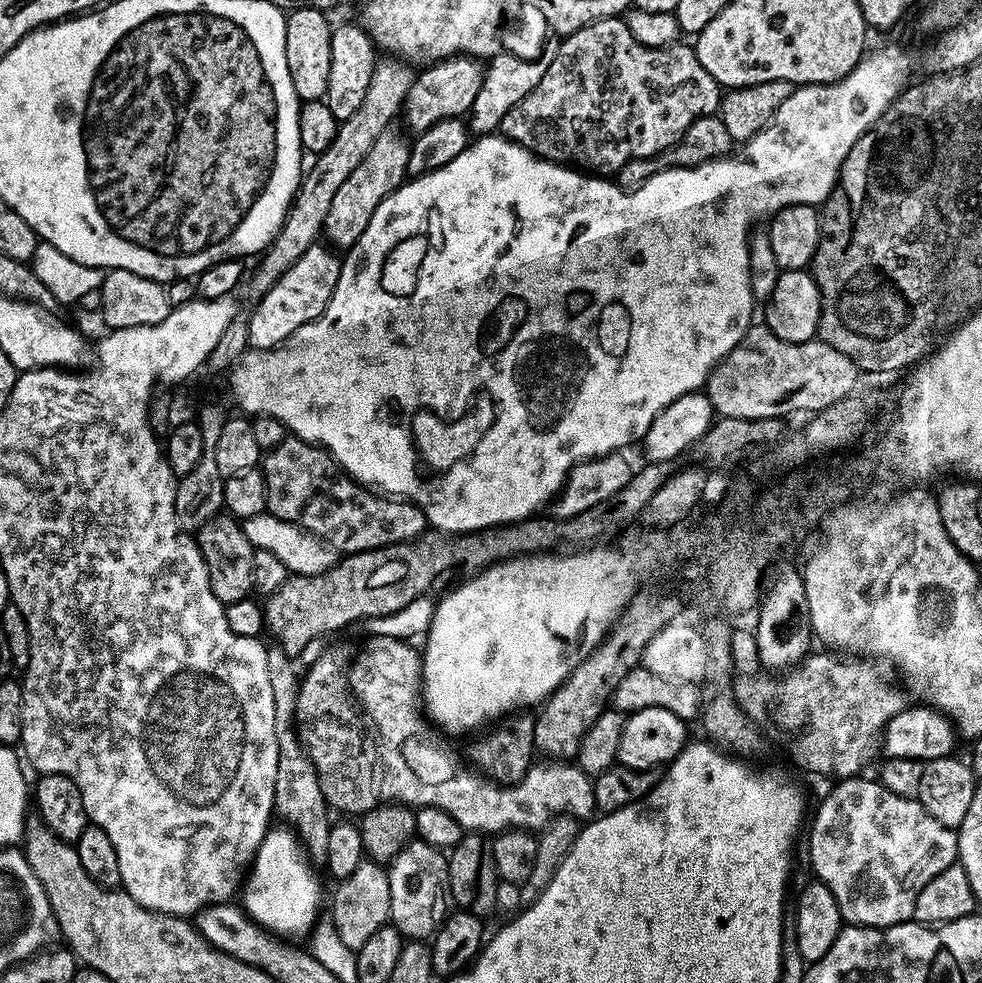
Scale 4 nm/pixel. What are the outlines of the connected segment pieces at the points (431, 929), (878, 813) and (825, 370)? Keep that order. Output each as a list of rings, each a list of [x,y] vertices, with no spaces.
[[[413,838],[409,844],[404,844],[402,850],[398,855],[392,859],[387,865],[388,877],[390,878],[390,910],[392,915],[390,917],[390,923],[392,927],[397,928],[400,931],[400,935],[407,938],[412,942],[424,942],[427,941],[441,926],[445,918],[448,917],[450,911],[450,893],[448,890],[448,857],[441,849],[430,846],[425,840],[419,838]]]
[[[865,778],[841,779],[839,783],[837,783],[840,785],[821,802],[820,809],[817,810],[816,817],[812,820],[812,833],[808,836],[808,856],[812,859],[813,870],[816,871],[815,879],[819,881],[819,883],[826,885],[830,890],[830,894],[834,894],[834,898],[838,902],[840,919],[845,925],[859,926],[862,928],[889,928],[895,924],[911,921],[914,917],[914,902],[918,898],[922,886],[926,886],[926,882],[930,882],[930,878],[942,874],[942,870],[946,870],[946,866],[957,863],[956,834],[953,829],[942,826],[942,822],[938,822],[938,818],[934,818],[930,815],[928,811],[920,805],[919,799],[910,796],[890,794],[890,790],[886,790],[886,786],[882,786],[879,779],[864,779]]]
[[[756,322],[748,327],[738,346],[716,363],[716,368],[708,375],[706,395],[713,413],[720,418],[789,418],[795,412],[815,414],[834,406],[834,402],[842,402],[842,398],[857,391],[856,376],[856,364],[826,341],[813,338],[806,342],[786,342],[771,332],[767,324]]]

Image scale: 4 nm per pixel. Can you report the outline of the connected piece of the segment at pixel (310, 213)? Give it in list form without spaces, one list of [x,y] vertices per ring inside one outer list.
[[[384,58],[377,63],[374,70],[374,78],[370,78],[370,86],[366,89],[366,99],[362,106],[358,106],[358,111],[351,116],[340,121],[340,129],[334,134],[334,142],[330,142],[327,150],[319,153],[316,160],[303,173],[300,188],[296,191],[296,196],[292,199],[292,206],[288,209],[288,217],[280,228],[272,243],[266,249],[264,261],[256,268],[256,273],[252,276],[252,288],[256,294],[263,294],[306,254],[306,250],[312,244],[317,243],[324,230],[326,213],[330,210],[334,194],[338,191],[338,186],[350,178],[350,174],[358,167],[358,162],[370,154],[370,146],[378,142],[378,137],[382,135],[382,130],[386,130],[393,123],[392,120],[401,115],[404,99],[410,90],[414,79],[414,72],[405,61],[399,58]]]

